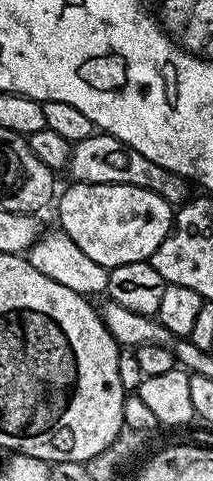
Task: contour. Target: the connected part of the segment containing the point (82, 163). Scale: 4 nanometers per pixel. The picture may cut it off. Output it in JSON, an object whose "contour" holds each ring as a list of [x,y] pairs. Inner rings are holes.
{"contour":[[[96,132],[90,138],[74,143],[71,148],[70,177],[85,184],[133,184],[137,188],[145,188],[149,192],[157,192],[172,208],[178,208],[188,201],[188,179],[177,172],[169,172],[161,168],[161,164],[153,164],[149,156],[141,156],[137,148],[117,140],[111,134]]]}

